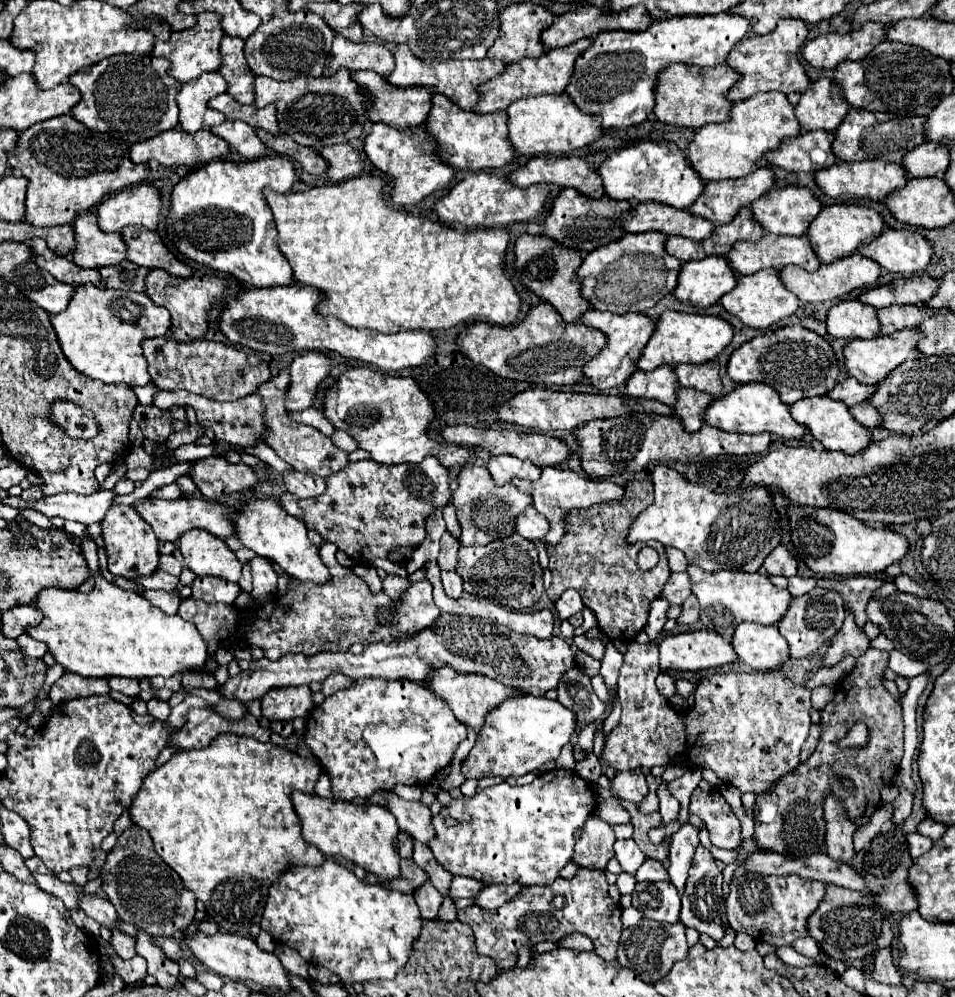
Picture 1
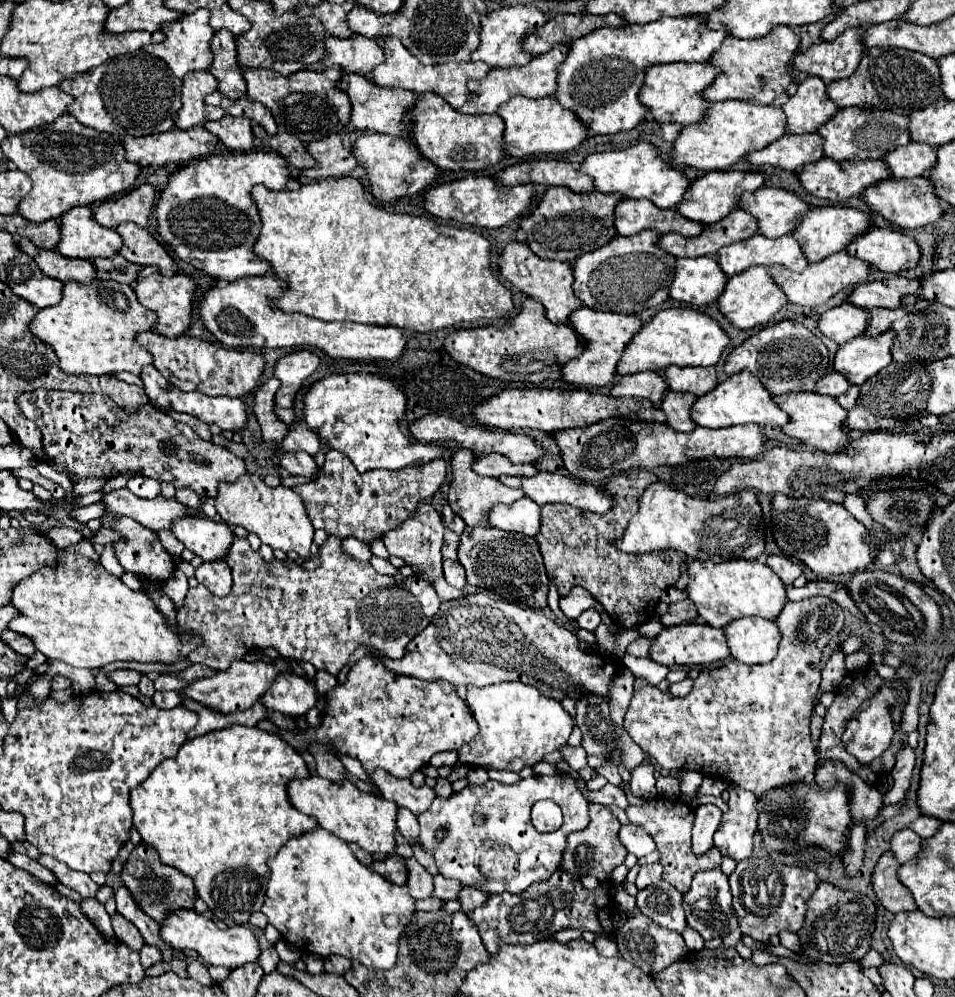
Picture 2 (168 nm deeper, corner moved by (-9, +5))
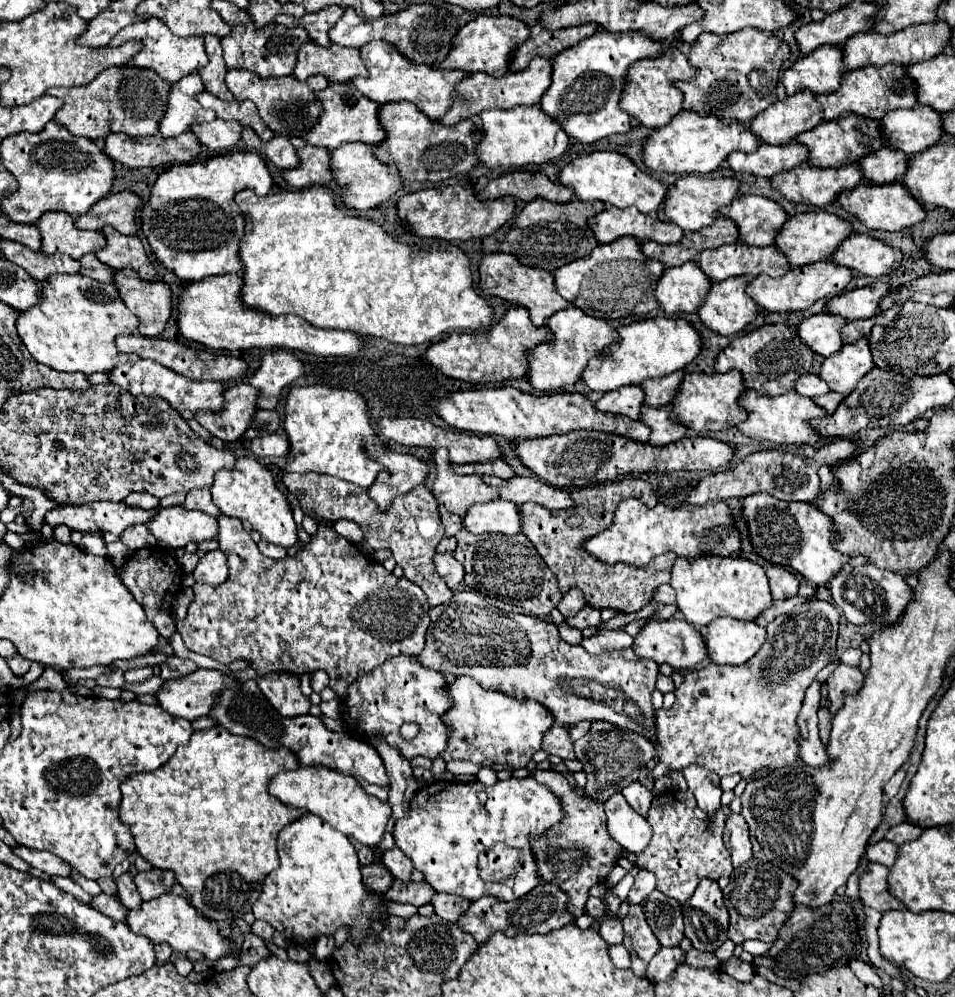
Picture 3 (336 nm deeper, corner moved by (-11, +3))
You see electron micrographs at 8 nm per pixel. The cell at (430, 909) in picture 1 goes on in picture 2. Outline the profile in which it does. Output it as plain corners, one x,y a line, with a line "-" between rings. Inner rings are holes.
408,857
408,889
414,899
428,899
434,893
434,877
414,859

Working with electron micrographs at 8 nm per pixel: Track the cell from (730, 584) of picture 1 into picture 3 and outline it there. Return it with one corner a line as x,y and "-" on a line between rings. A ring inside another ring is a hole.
706,555
690,561
678,557
672,565
670,585
676,591
678,609
682,611
686,621
692,625
708,625
716,617
754,621
766,607
772,605
764,569
739,556

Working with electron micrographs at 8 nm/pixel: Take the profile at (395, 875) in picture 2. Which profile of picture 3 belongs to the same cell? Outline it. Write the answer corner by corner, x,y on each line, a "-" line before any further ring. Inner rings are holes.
364,865
362,867
362,883
370,889
370,891
388,891
390,889
390,883
392,883
392,875
390,871
386,871
386,867
382,865

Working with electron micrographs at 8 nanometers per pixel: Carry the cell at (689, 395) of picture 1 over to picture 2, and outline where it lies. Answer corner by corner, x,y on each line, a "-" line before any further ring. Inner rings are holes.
668,391
660,409
666,413
666,423
676,429
676,431
684,431
690,433
696,429
692,417
690,417
690,409
696,403
696,395
692,393
682,393
682,391

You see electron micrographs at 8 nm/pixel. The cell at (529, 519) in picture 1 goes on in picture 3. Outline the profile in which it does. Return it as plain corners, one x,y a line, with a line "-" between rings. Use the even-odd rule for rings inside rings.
490,501
482,505
474,505
462,519
466,531
480,535
480,533
504,533
516,535
520,533
520,519
518,519
518,505
510,501

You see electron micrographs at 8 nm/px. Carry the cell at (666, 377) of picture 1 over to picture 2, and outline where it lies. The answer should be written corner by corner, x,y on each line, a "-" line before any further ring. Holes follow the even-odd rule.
642,371
636,375
624,375
620,377
610,395
612,397
644,397
650,399
654,405
660,405
664,395
668,391
668,383
664,381
662,373
656,371

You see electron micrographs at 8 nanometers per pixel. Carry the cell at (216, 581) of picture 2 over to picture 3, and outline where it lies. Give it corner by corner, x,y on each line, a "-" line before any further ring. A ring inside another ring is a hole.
216,549
208,551
196,565
194,569
194,579
196,583
206,583
206,585
220,585
228,579
228,563
226,555

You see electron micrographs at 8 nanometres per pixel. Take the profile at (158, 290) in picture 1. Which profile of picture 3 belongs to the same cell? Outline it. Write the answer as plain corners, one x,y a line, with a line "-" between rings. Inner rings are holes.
116,271
114,285
124,305
138,317
138,333
158,337
172,313
172,293
164,281
142,281
134,271

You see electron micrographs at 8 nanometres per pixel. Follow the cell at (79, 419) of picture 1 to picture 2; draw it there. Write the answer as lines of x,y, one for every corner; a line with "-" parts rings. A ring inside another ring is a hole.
36,389
32,393
24,393
18,397
20,409
26,413
28,419
32,419
44,433
44,449
48,449
48,455
54,459
54,469
64,473
64,463
76,477
110,477
112,467
116,473
126,473
128,469
142,471
144,477
170,481
174,487
192,487
200,495
216,497
220,483
234,483
242,475
246,475
246,463
230,453
228,449
214,445
212,441
200,439
188,425
176,423
166,413
160,413
156,405
144,405
136,417
126,417
126,413
112,405
108,397
100,397
94,393
74,393
74,391
52,391
52,389

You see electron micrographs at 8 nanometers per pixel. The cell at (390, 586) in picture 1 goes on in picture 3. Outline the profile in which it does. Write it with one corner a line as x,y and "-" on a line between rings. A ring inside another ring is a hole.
286,473
282,477
282,483
290,489
290,493
298,497
300,507
306,515
332,523
336,523
338,519
350,519
362,527
364,541
372,549
390,549
398,565
404,569
404,577
422,587
430,607
452,599
452,591
446,587
446,583
442,583
442,577
436,573
432,561
436,545
444,537
444,525
438,515
438,503
426,485
418,485
404,495
398,495
388,511
380,511
378,505
368,497
366,489
354,487
350,481
342,481
338,477

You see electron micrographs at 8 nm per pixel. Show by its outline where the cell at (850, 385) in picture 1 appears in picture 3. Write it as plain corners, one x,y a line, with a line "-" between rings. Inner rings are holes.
800,375
800,379
796,379
794,383
794,391
804,395
804,397
818,397
830,391
830,387
826,383
822,383
822,379
818,379
818,375

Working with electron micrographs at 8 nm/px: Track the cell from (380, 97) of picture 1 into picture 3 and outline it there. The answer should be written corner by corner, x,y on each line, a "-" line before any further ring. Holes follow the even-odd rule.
334,83
328,85
328,89
318,93
318,101
322,103
322,115
318,117
318,123
304,131
300,139
304,139
310,145
324,147
328,151
338,149
342,143
366,143
366,145
378,145
382,143
382,129
378,129
378,121
374,119
374,111
378,111
378,103
370,103
368,99
362,99
356,91
352,91
350,85

